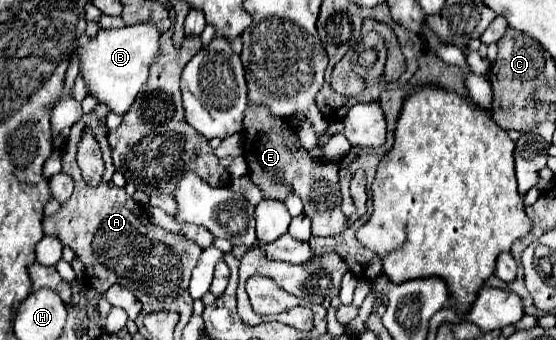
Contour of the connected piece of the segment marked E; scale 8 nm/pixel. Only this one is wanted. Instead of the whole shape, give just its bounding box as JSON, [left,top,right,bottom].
[243,104,351,236]

